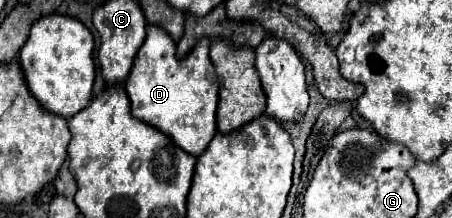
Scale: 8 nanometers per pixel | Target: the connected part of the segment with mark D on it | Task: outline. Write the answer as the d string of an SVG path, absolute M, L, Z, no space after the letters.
M146 26L146 40L140 46L134 66L124 82L130 98L132 116L164 130L182 150L200 156L216 134L218 78L208 58L210 44L200 44L196 52L188 52L184 60L176 56L176 42L164 28Z

